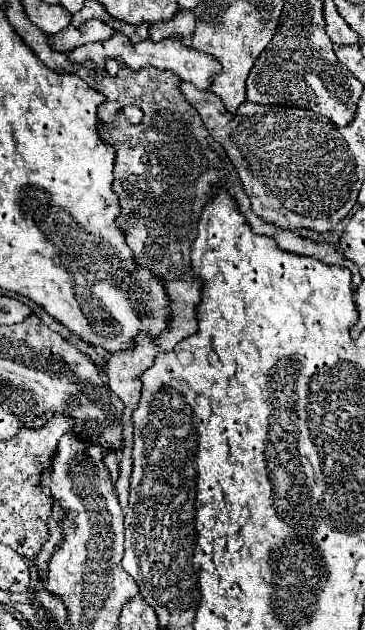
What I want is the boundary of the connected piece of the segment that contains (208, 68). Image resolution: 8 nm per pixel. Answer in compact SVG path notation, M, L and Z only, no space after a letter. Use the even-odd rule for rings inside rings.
M113 33L107 41L103 43L87 43L77 47L75 51L69 53L71 61L75 63L83 63L83 61L95 61L99 67L105 67L105 59L115 59L125 63L131 69L141 69L141 67L157 67L157 69L169 69L173 73L177 73L181 77L181 81L189 81L193 83L197 89L201 91L209 91L211 87L211 79L219 73L219 61L207 53L199 53L189 45L183 45L181 41L175 39L163 39L159 43L153 41L141 41L141 43L131 43L131 39L123 33Z

